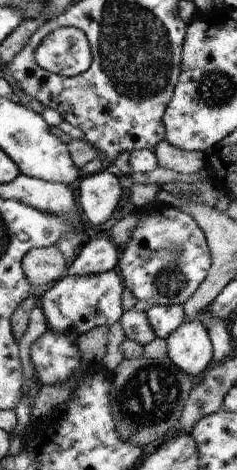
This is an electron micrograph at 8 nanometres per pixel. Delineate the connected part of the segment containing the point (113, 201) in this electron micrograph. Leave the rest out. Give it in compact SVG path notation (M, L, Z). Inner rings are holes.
M111 167L92 175L83 176L80 182L80 208L86 222L102 225L118 208L122 186L116 174L110 174Z

